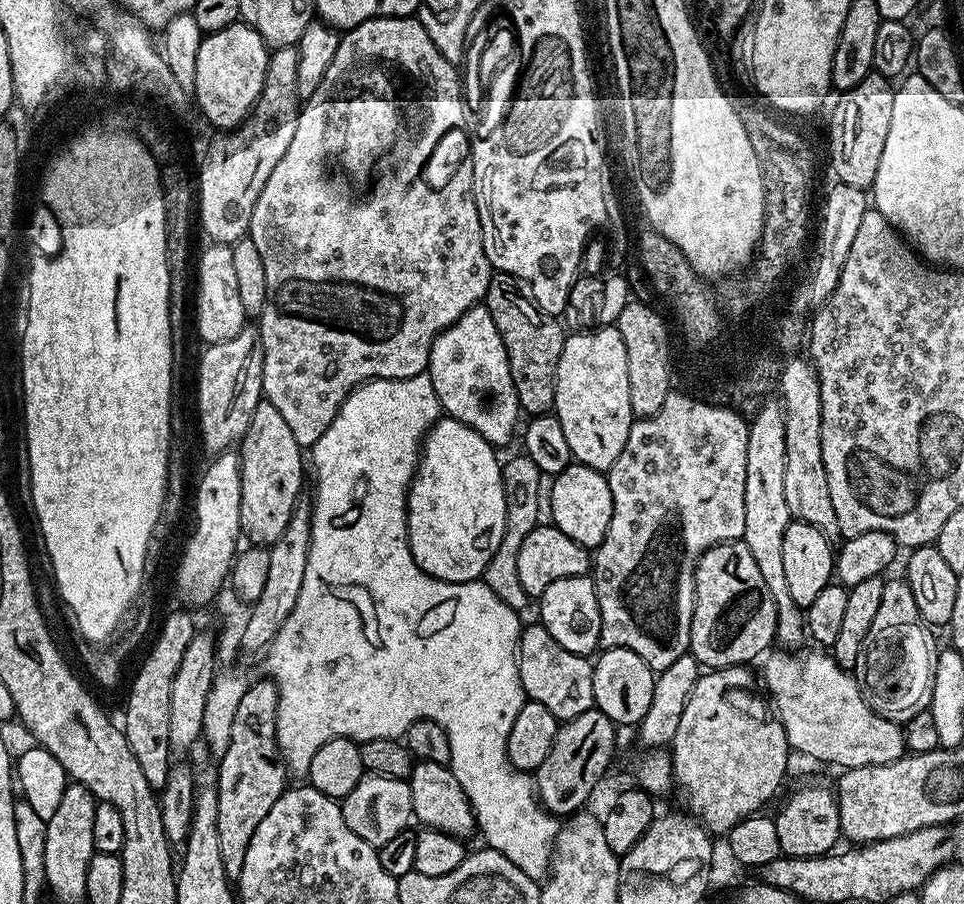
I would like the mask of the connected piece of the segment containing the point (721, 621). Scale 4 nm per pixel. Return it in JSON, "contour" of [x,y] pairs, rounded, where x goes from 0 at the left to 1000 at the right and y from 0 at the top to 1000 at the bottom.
{"contour":[[[771,596],[754,597],[729,611],[722,624],[717,725],[734,741],[761,739],[775,736],[783,726],[791,727],[802,716],[804,707],[803,657],[799,657],[799,648],[795,648]]]}

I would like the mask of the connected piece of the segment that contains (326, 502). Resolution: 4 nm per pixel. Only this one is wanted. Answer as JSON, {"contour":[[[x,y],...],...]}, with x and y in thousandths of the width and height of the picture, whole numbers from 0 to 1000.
{"contour":[[[443,410],[435,412],[429,418],[417,418],[416,420],[380,420],[372,425],[366,434],[355,445],[346,467],[338,471],[338,480],[330,485],[330,489],[322,497],[322,522],[328,525],[328,553],[324,558],[324,594],[322,595],[322,613],[317,617],[317,635],[313,639],[313,654],[309,657],[309,666],[305,666],[305,675],[288,697],[288,701],[276,718],[273,727],[274,739],[277,747],[285,754],[288,763],[288,781],[286,782],[286,825],[295,843],[295,848],[311,861],[318,860],[322,852],[322,838],[338,821],[342,821],[345,814],[357,814],[360,819],[377,821],[388,816],[405,816],[415,819],[421,812],[421,808],[429,799],[435,796],[449,796],[463,808],[463,816],[467,816],[467,834],[469,835],[468,852],[471,861],[479,869],[483,878],[490,899],[494,903],[494,914],[497,924],[502,924],[501,933],[519,942],[541,967],[550,972],[560,976],[567,970],[573,954],[573,937],[577,930],[577,924],[581,920],[582,908],[574,903],[560,887],[556,879],[556,869],[553,860],[549,855],[537,852],[531,846],[531,840],[527,837],[527,817],[533,803],[533,794],[537,794],[537,785],[546,777],[541,750],[537,741],[535,723],[539,716],[539,700],[541,689],[539,681],[531,673],[544,673],[550,668],[550,660],[546,653],[541,653],[541,644],[537,644],[537,608],[541,608],[541,600],[546,600],[546,591],[554,586],[561,579],[560,558],[562,562],[562,549],[560,553],[560,531],[562,524],[558,515],[549,504],[536,502],[532,509],[522,510],[519,523],[523,534],[525,546],[525,586],[521,591],[521,600],[517,600],[517,608],[512,608],[512,615],[504,626],[500,640],[488,644],[463,644],[442,635],[429,622],[429,613],[425,608],[423,598],[423,538],[432,524],[432,515],[436,508],[438,488],[444,481],[445,473],[457,463],[459,452],[454,445],[454,436],[450,431],[450,423],[444,417]]]}

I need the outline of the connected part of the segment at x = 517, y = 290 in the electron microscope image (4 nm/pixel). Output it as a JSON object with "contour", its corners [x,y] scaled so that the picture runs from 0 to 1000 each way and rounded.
{"contour":[[[511,300],[504,335],[508,352],[512,352],[512,361],[517,361],[521,383],[525,383],[529,418],[533,418],[533,431],[537,436],[540,457],[549,461],[570,459],[577,450],[577,410],[587,375],[586,360],[556,337],[549,326],[547,314],[524,301]]]}

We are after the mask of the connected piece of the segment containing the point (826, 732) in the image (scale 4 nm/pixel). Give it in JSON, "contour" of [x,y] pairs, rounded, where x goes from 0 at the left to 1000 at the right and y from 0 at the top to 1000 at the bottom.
{"contour":[[[805,719],[791,731],[796,769],[799,774],[801,769],[800,778],[815,808],[818,829],[855,845],[868,845],[871,852],[922,845],[939,835],[937,804],[915,794],[897,777],[887,747],[869,737],[858,720],[834,720]]]}

